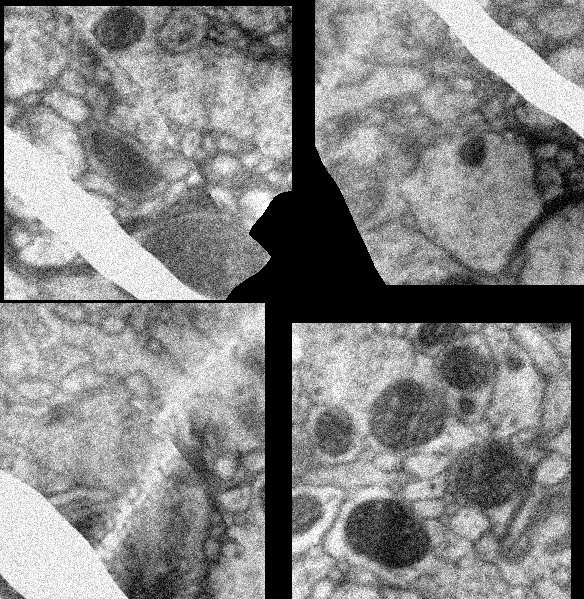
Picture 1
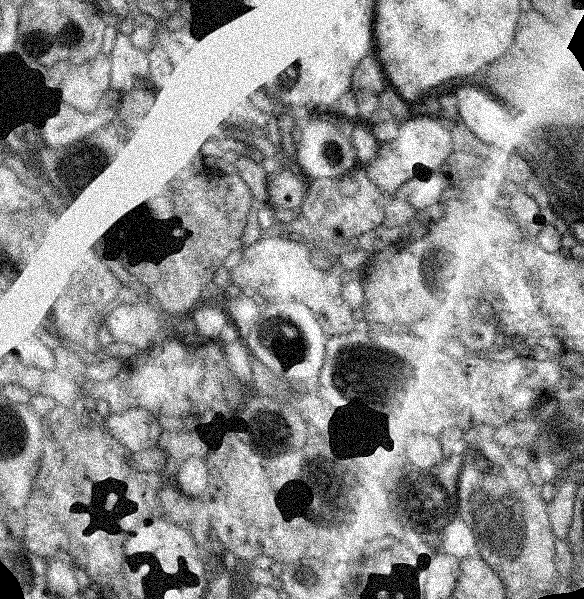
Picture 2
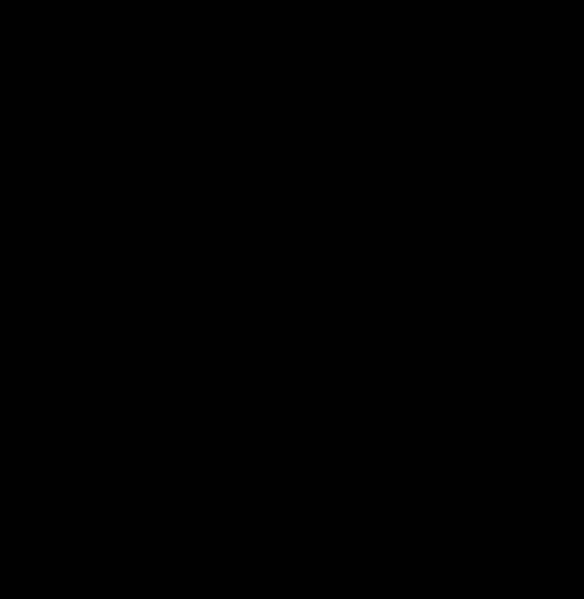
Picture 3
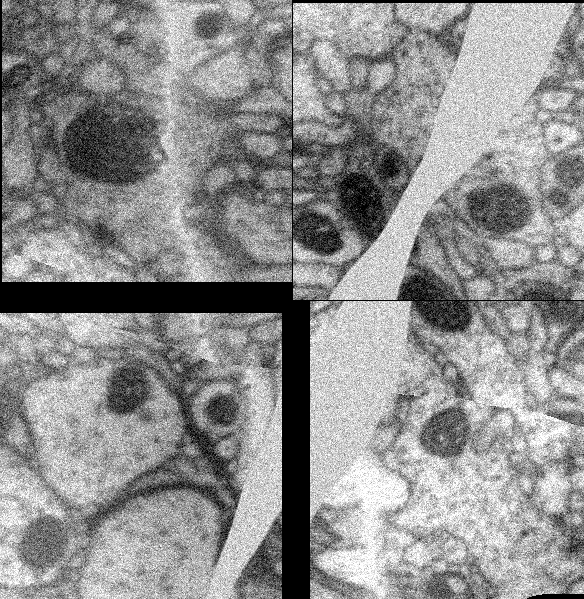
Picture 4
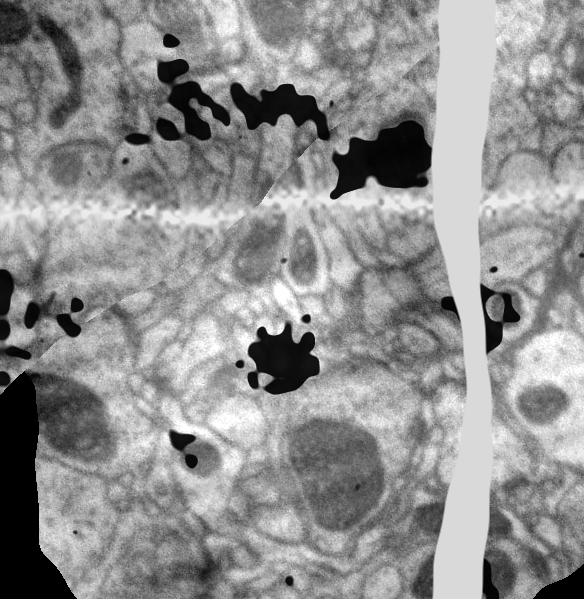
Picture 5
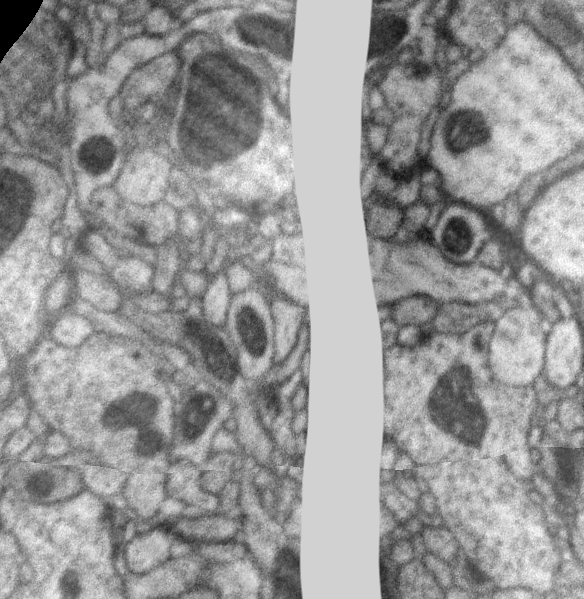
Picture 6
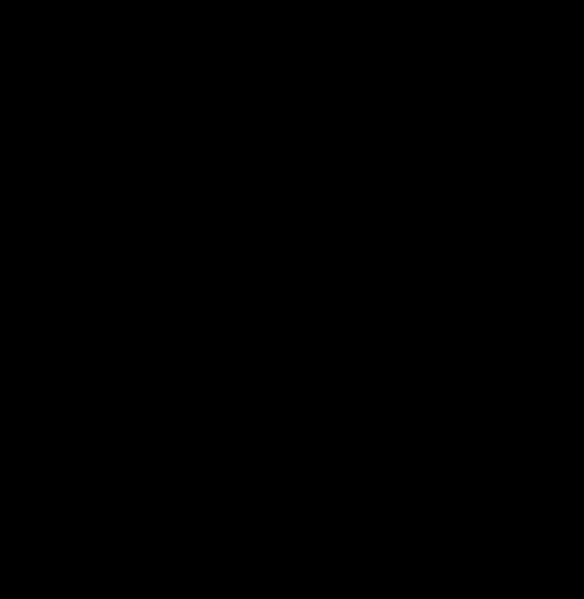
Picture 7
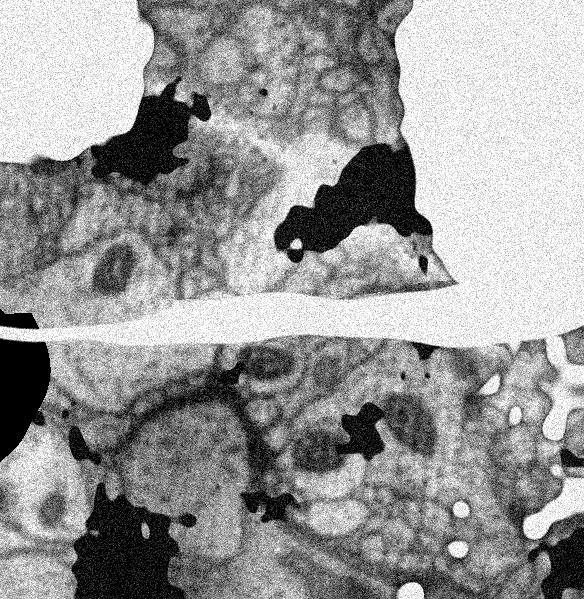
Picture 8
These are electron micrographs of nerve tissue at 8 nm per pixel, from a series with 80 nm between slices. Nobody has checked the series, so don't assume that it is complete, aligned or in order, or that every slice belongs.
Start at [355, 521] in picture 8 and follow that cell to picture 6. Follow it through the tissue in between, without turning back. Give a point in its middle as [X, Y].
[565, 357]

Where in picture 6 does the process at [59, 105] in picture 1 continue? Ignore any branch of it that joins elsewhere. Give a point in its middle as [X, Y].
[516, 354]

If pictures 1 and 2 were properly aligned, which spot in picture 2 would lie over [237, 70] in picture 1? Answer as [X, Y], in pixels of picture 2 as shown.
[546, 316]

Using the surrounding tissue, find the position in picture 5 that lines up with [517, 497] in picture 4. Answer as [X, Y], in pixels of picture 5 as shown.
[382, 58]

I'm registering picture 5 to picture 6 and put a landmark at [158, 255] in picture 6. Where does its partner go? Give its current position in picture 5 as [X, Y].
[236, 348]

